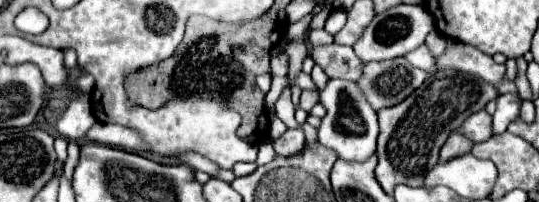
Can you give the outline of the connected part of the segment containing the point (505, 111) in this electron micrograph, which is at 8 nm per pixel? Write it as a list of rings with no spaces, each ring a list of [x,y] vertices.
[[[514,93],[498,97],[498,107],[496,107],[496,113],[494,113],[494,135],[504,133],[506,127],[514,119],[518,119],[520,107],[522,107],[522,99],[518,95],[514,95]]]

